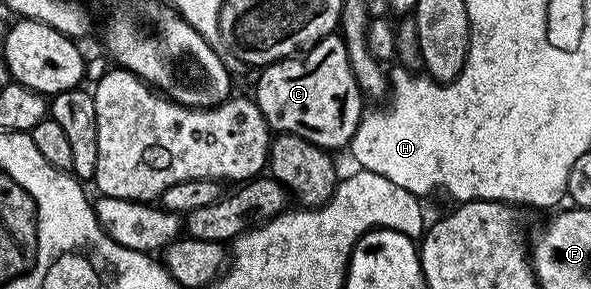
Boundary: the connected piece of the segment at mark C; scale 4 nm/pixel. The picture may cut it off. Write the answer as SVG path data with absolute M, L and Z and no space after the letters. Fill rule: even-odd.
M329 35L302 54L275 60L260 72L253 99L272 133L305 138L328 150L350 145L365 111L365 97L349 66L342 35Z

